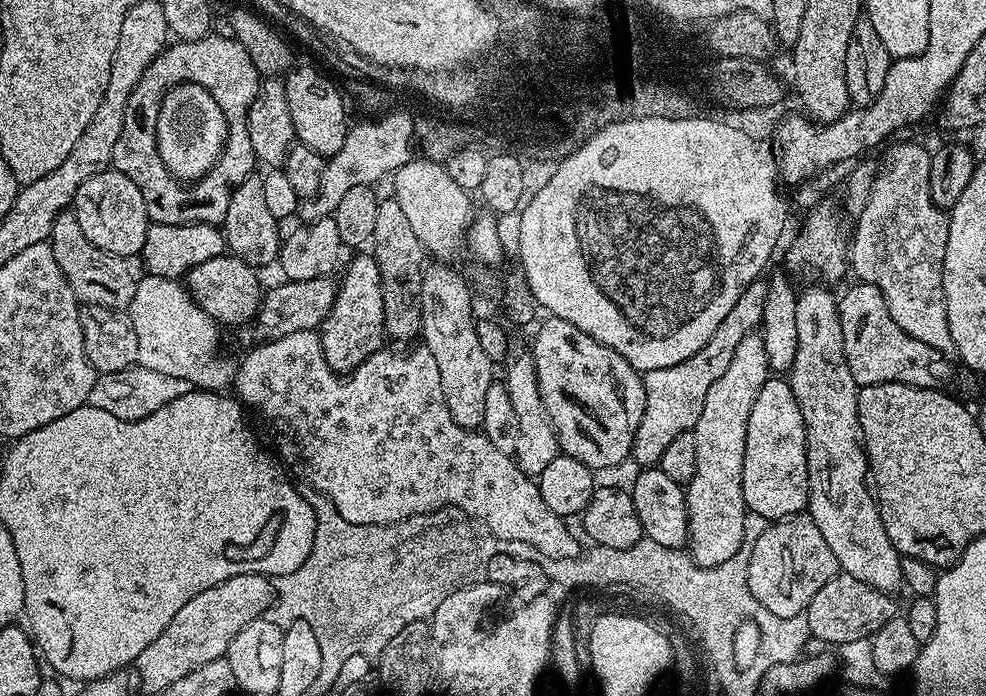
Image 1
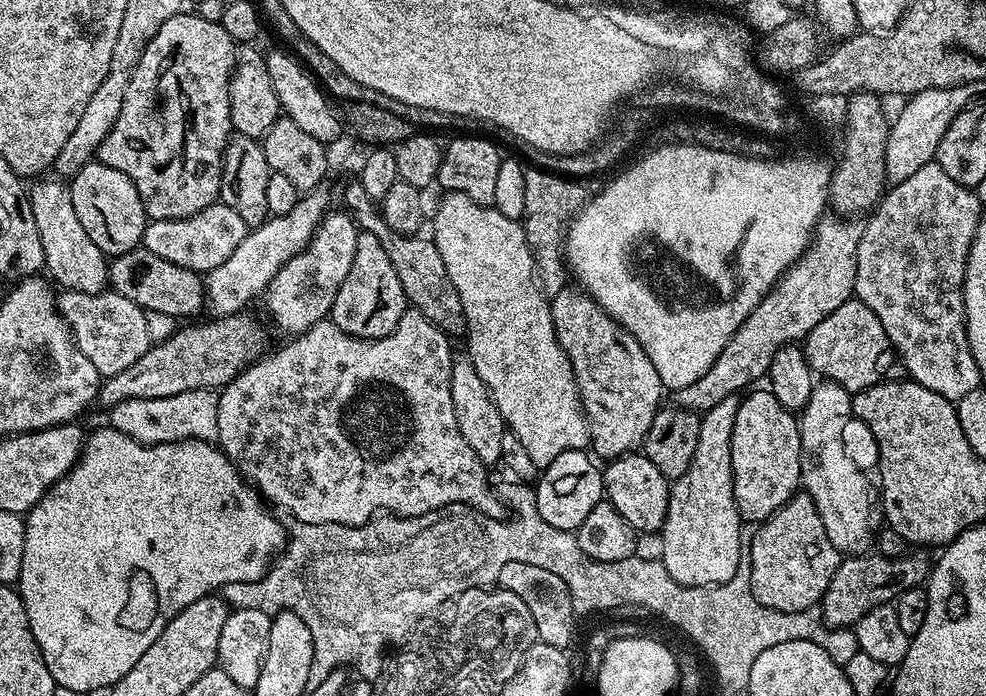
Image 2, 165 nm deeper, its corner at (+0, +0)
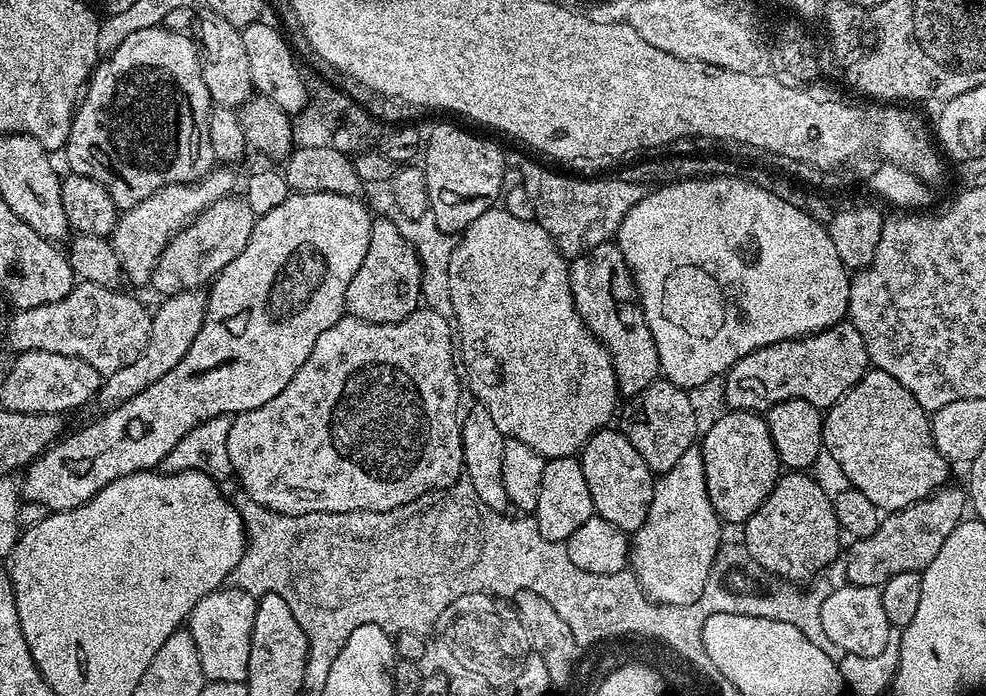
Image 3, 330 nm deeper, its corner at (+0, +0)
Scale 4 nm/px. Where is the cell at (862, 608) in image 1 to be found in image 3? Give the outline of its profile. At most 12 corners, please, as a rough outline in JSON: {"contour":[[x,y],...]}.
{"contour":[[937,488],[846,548],[847,583],[923,573],[965,519],[965,489]]}

